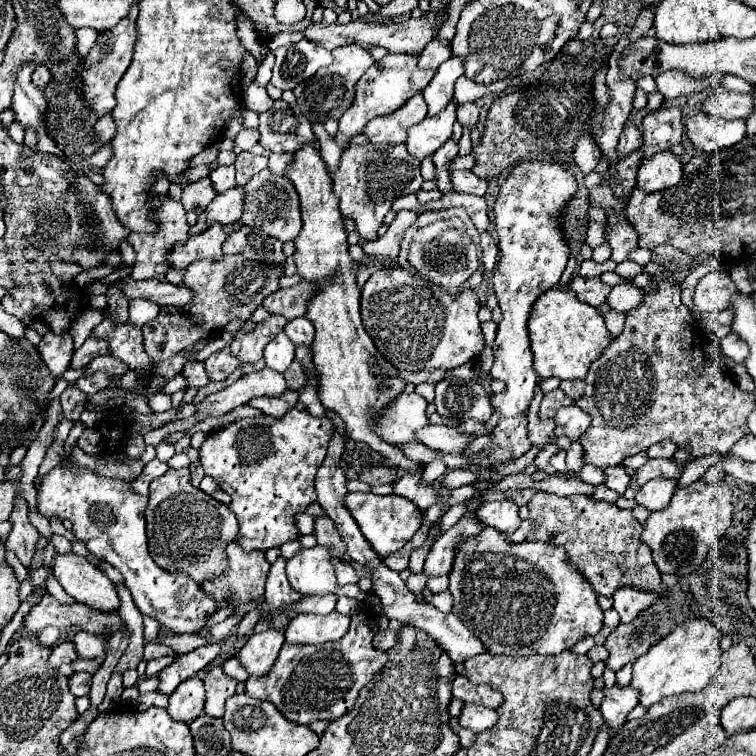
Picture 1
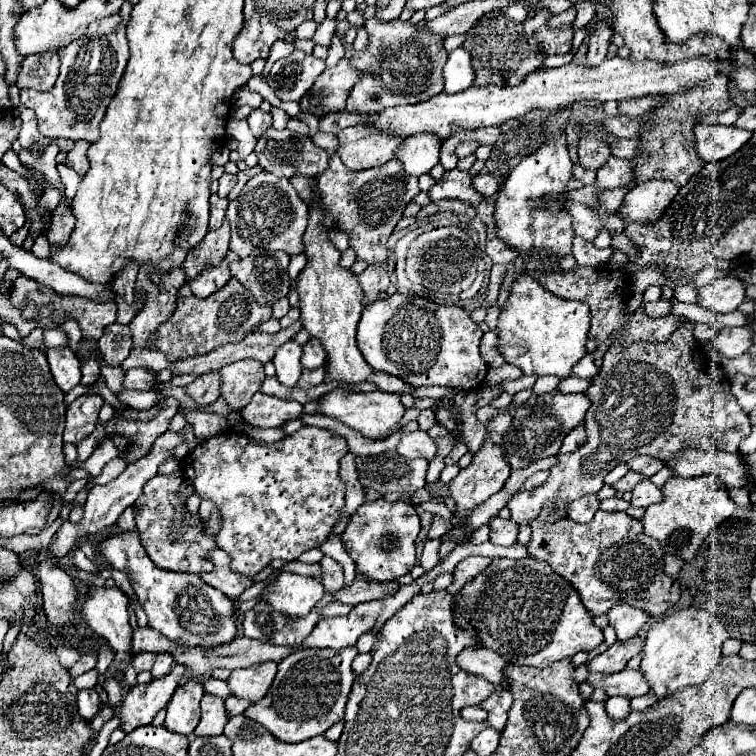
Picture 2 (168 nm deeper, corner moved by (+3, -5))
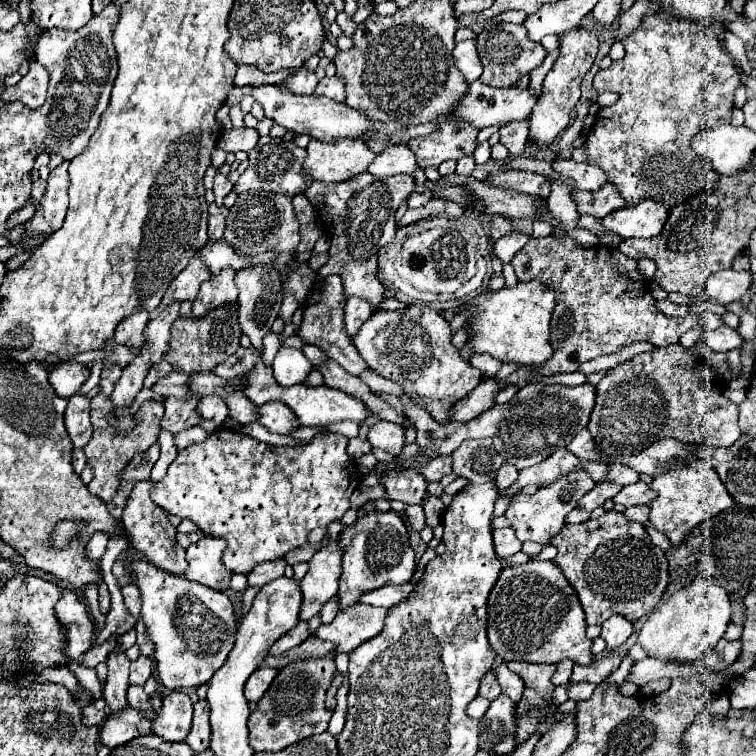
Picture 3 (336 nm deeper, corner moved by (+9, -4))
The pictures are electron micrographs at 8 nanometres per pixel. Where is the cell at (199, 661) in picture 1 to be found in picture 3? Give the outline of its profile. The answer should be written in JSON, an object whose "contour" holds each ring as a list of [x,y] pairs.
{"contour":[[[127,705],[123,711],[111,713],[105,725],[101,727],[101,743],[109,749],[123,745],[139,735],[147,735],[151,731],[151,719],[141,709],[133,709]]]}

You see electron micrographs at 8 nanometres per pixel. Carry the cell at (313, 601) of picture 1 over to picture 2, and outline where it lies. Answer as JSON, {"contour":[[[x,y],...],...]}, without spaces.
{"contour":[[[355,580],[349,586],[341,588],[339,594],[329,594],[329,596],[323,596],[323,600],[319,600],[319,604],[315,606],[317,610],[323,610],[329,602],[337,600],[337,602],[343,602],[343,604],[351,604],[351,606],[357,606],[361,602],[367,602],[367,600],[379,600],[379,598],[385,598],[385,596],[393,596],[397,590],[401,588],[399,582],[387,582],[385,586],[383,584],[377,584],[377,582],[365,582],[365,580]]]}

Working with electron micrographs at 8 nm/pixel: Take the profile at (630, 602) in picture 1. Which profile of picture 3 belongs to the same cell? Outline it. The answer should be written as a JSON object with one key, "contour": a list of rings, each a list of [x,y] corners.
{"contour":[[[611,615],[601,627],[601,637],[607,643],[607,649],[615,649],[617,645],[625,643],[633,631],[633,623],[627,621],[623,615]]]}

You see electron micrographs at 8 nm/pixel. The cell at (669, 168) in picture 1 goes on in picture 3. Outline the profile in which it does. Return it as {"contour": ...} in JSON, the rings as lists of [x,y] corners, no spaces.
{"contour":[[[643,199],[641,203],[625,209],[611,211],[601,223],[605,229],[617,233],[621,239],[629,237],[655,237],[663,229],[669,215],[669,207],[655,199]]]}

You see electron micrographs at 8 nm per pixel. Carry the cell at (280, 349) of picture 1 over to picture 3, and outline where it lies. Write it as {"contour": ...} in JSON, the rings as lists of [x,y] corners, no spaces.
{"contour":[[[281,347],[273,361],[275,379],[279,381],[279,385],[285,385],[285,387],[303,383],[311,369],[313,369],[311,361],[303,355],[301,349],[295,349],[295,347]]]}

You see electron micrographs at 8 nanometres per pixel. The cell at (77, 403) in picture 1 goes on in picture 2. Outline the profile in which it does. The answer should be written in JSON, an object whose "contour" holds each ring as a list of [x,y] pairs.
{"contour":[[[85,394],[79,396],[67,408],[67,424],[63,432],[63,440],[71,444],[83,442],[99,422],[99,410],[103,406],[103,398],[99,394]]]}

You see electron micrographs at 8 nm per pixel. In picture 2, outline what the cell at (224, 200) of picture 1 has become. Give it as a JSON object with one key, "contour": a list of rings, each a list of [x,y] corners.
{"contour":[[[225,220],[221,224],[221,228],[217,230],[209,230],[207,236],[203,238],[203,242],[189,252],[183,268],[187,274],[187,280],[197,278],[197,274],[201,274],[207,268],[217,266],[217,262],[221,262],[227,256],[227,246],[229,246],[229,222]]]}

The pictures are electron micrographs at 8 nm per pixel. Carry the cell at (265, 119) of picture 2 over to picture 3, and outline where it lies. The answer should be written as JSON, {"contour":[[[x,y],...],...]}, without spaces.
{"contour":[[[239,127],[239,129],[229,129],[221,135],[219,139],[219,147],[233,153],[233,151],[249,151],[257,145],[259,141],[259,133],[257,129],[249,129],[249,127]]]}

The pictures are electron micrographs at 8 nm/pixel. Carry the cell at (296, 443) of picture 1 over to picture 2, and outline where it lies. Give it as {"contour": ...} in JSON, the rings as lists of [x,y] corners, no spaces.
{"contour":[[[303,426],[285,440],[275,442],[275,446],[257,444],[241,432],[229,430],[201,442],[187,458],[183,458],[181,466],[195,492],[201,498],[213,502],[221,514],[223,526],[217,532],[215,542],[231,556],[231,570],[245,576],[255,576],[273,558],[293,562],[303,552],[321,546],[329,538],[345,506],[345,484],[339,478],[339,460],[347,452],[349,446],[345,438],[325,428]]]}

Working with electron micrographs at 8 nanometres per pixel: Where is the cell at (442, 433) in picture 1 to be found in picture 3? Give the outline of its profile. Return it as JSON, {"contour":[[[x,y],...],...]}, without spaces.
{"contour":[[[379,421],[369,429],[369,441],[373,447],[379,447],[389,455],[399,457],[405,447],[405,429],[395,423]]]}

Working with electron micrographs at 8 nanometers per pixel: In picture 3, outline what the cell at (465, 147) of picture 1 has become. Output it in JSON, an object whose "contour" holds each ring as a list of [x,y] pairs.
{"contour":[[[465,156],[457,161],[456,174],[470,176],[475,168],[473,156]]]}

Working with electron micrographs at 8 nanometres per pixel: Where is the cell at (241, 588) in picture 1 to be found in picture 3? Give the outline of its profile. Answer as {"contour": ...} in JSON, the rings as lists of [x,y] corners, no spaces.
{"contour":[[[203,537],[197,543],[189,545],[187,547],[189,567],[185,571],[185,577],[217,591],[229,589],[231,571],[221,563],[226,547],[227,543],[224,539],[215,539],[215,537]]]}

